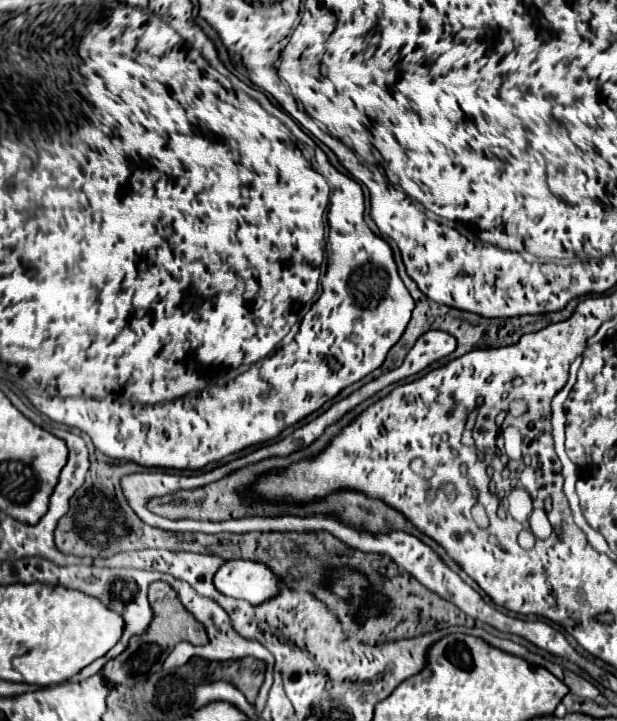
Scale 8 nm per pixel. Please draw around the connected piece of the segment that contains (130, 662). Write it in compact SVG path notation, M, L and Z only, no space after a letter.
M164 581L152 583L150 589L148 589L148 601L150 601L150 607L154 611L154 619L148 625L148 629L142 635L132 637L128 647L116 659L108 661L102 667L102 677L110 685L126 685L126 687L130 687L132 683L148 679L148 675L154 675L156 671L160 671L164 659L168 657L172 647L176 643L180 643L180 641L188 641L192 645L208 643L204 627L184 607L180 607L180 599L178 599L176 591L168 583L164 583Z

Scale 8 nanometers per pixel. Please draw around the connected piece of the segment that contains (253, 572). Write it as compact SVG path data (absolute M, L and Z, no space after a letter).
M226 561L212 579L214 587L226 597L244 599L250 605L260 605L278 593L278 577L254 561Z

